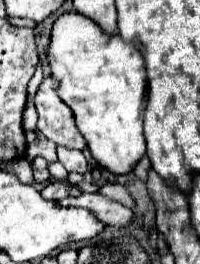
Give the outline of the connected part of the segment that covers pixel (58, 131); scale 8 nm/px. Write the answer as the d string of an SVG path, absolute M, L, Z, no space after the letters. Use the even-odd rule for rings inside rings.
M45 76L43 84L37 92L37 98L35 98L35 110L37 110L37 116L39 116L37 128L49 140L53 140L57 146L83 150L85 138L77 130L73 112L55 92L57 86L59 86L59 82L53 76Z

